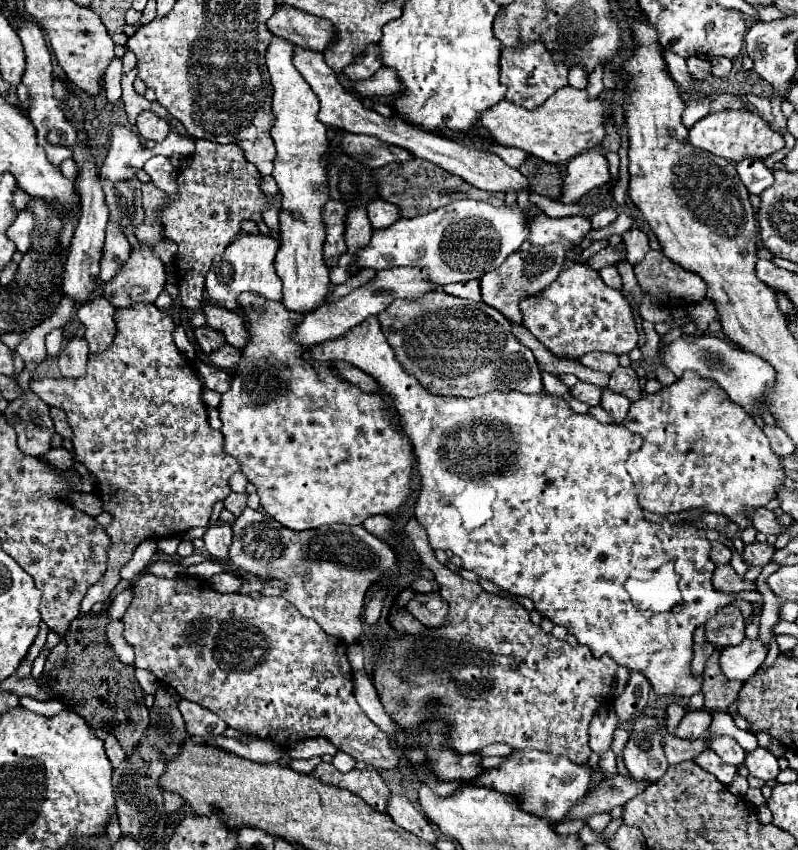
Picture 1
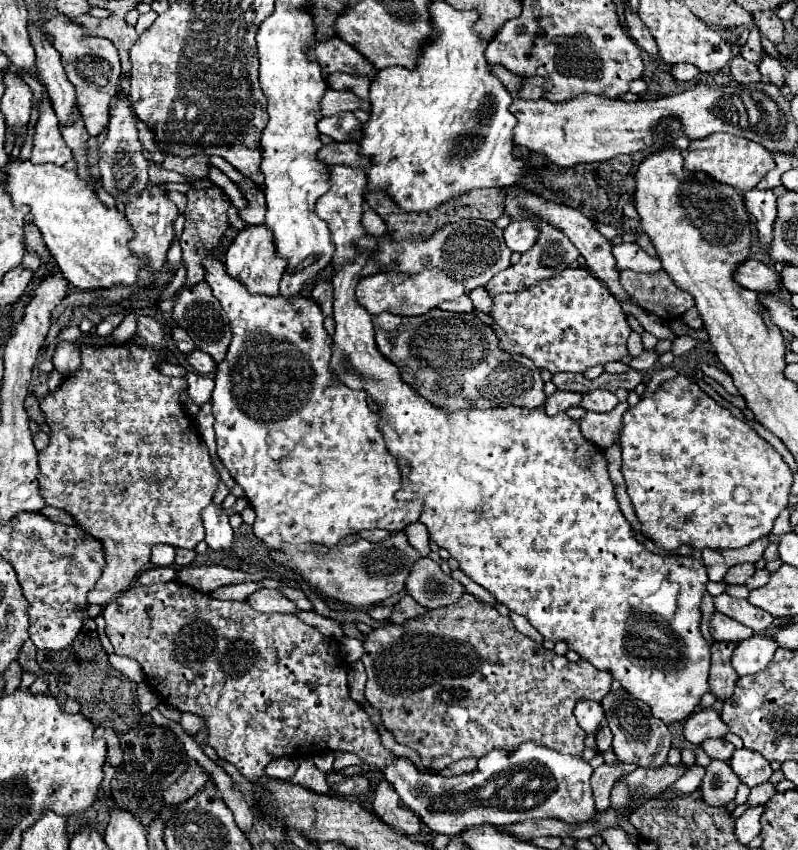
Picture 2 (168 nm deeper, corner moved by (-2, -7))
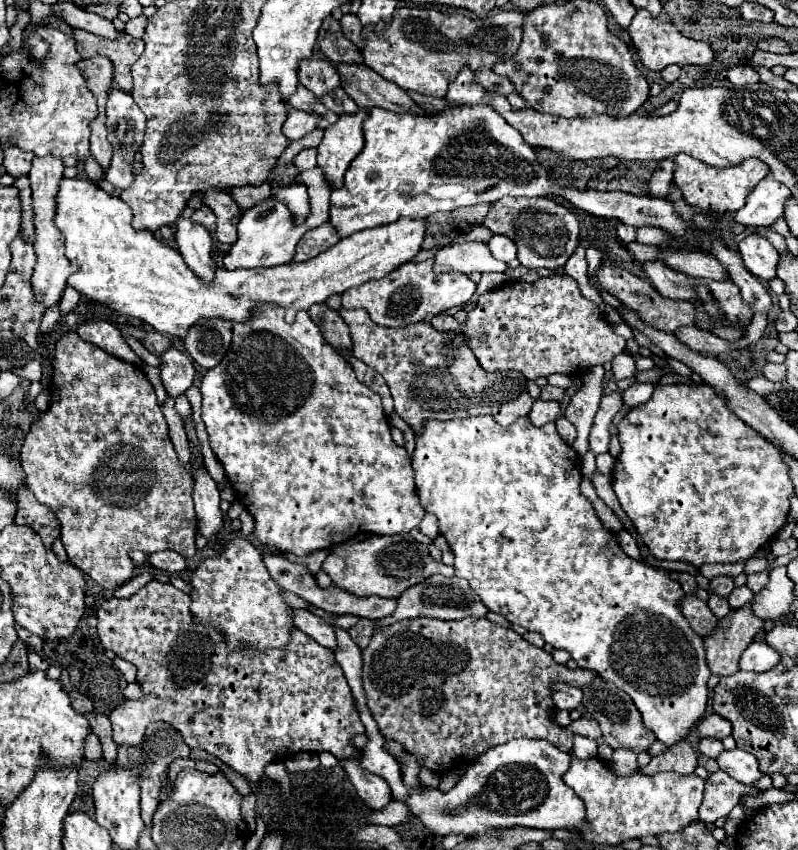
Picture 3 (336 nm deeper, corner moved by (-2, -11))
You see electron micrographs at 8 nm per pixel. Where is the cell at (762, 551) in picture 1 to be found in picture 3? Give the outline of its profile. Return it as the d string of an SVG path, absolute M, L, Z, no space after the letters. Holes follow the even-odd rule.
M717 576L709 582L709 594L717 594L723 598L729 596L733 588L735 588L735 584L733 584L733 578L729 578L729 576Z

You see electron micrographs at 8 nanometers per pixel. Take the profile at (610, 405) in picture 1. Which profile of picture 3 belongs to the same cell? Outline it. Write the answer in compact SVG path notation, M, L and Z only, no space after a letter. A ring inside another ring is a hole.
M591 366L587 372L583 372L583 388L579 392L575 392L575 396L571 398L567 410L565 410L565 418L577 428L577 440L573 444L573 450L583 456L587 452L587 436L589 436L589 428L593 424L593 418L599 410L599 402L603 396L603 366Z

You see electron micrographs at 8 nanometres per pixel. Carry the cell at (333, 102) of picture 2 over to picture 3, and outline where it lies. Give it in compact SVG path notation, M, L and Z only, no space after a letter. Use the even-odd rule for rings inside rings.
M289 110L289 116L283 124L283 136L293 140L303 138L305 134L313 132L317 126L317 114L305 114L301 110Z

